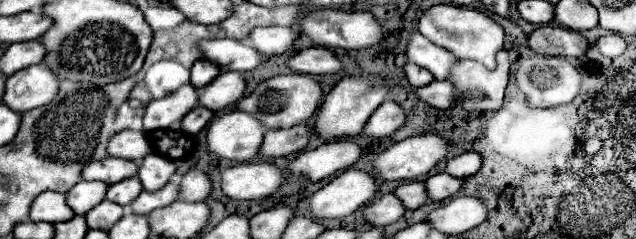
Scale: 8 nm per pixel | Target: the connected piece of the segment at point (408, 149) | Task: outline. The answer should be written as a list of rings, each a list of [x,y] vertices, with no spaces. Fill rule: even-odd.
[[[424,133],[394,143],[374,161],[382,179],[412,181],[426,175],[448,155],[448,141],[436,133]]]

